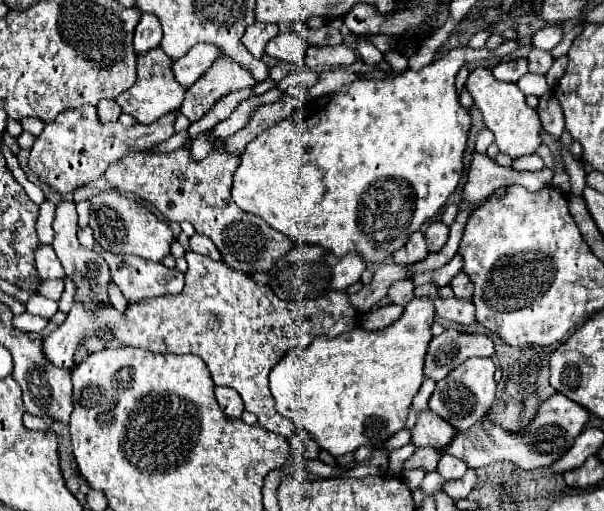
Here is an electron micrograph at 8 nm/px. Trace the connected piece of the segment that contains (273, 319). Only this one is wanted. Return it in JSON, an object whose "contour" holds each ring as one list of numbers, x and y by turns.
{"contour":[[186,252,184,258,188,268,182,294,130,304,124,314,114,310,114,306,88,312,82,304,76,304,66,320,42,340,42,354,58,368,72,368,78,342,104,328,110,328,116,340,128,346,158,354,194,354,204,360,216,386,238,390,246,410,258,416,262,428,289,438,296,428,276,412,274,398,268,390,268,372,290,348,306,348,316,336,336,338,354,330,360,316,352,308,348,294,328,292,316,300,284,302,268,286,256,284,250,276,232,270,224,262,214,262,196,252]]}

